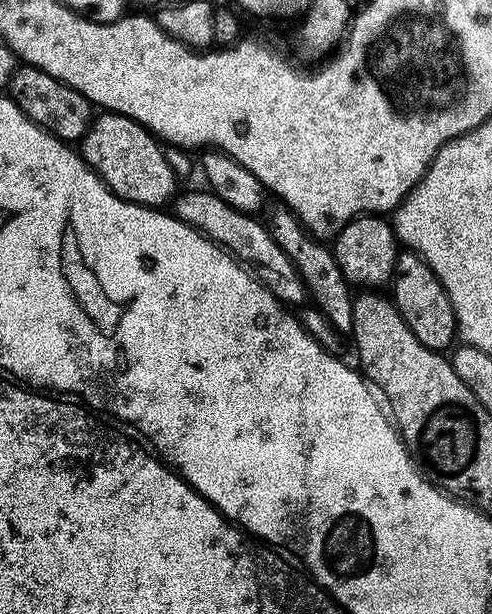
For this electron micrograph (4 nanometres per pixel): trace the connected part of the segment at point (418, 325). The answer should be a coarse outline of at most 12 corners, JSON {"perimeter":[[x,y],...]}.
{"perimeter":[[416,252],[398,253],[391,300],[415,340],[448,351],[457,317]]}

